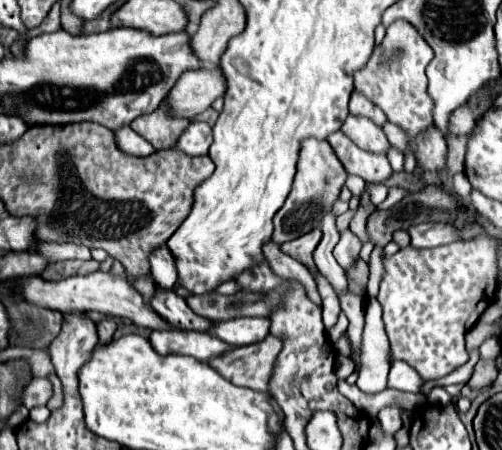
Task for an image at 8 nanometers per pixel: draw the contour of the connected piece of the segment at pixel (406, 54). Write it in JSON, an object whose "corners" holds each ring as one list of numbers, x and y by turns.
{"corners":[[395,20,381,46,375,46,367,64,355,74,355,88,375,102,389,122,399,126,411,138,433,126,433,98,427,92,425,68,433,60,433,48,407,20]]}

